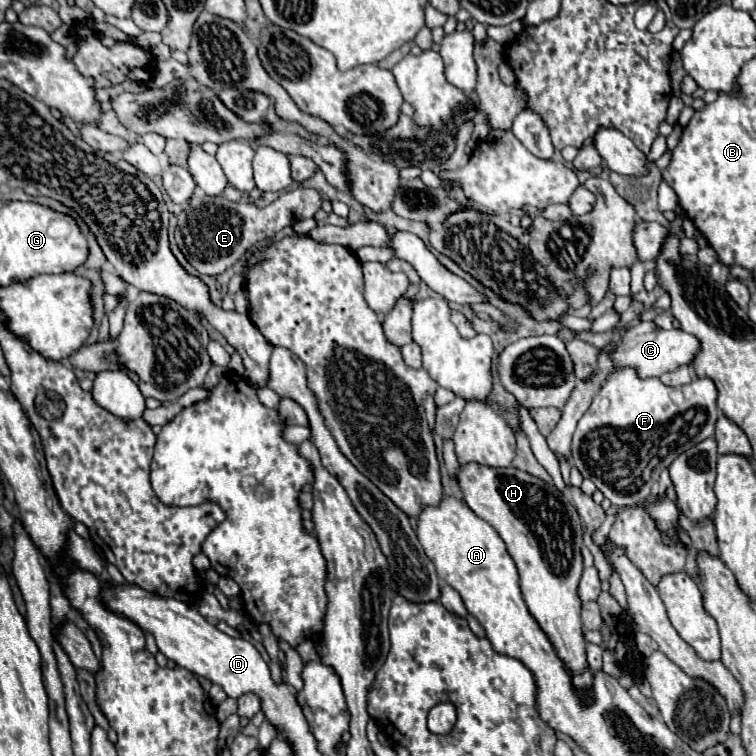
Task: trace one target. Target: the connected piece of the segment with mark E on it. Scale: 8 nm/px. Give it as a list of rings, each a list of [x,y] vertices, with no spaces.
[[[312,188],[286,190],[272,204],[258,208],[254,204],[238,204],[220,196],[194,196],[178,216],[176,242],[188,262],[200,274],[222,274],[238,262],[258,240],[272,238],[278,230],[294,220],[312,218],[322,206],[322,198]]]

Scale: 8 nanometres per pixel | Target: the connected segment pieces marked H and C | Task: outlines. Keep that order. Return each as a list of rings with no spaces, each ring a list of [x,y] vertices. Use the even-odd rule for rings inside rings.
[[[468,464],[460,468],[458,482],[464,502],[470,510],[486,520],[504,540],[520,574],[524,602],[550,638],[558,658],[564,662],[578,694],[592,688],[594,674],[586,660],[586,640],[580,620],[578,582],[582,576],[582,522],[564,492],[528,472],[516,468],[490,468]]]
[[[640,322],[620,334],[620,346],[612,354],[616,368],[632,366],[642,378],[650,376],[662,376],[666,372],[672,372],[680,366],[690,366],[694,356],[700,350],[700,340],[684,330],[662,330],[654,322]]]

